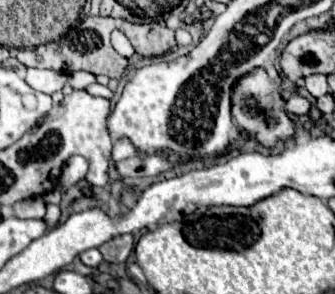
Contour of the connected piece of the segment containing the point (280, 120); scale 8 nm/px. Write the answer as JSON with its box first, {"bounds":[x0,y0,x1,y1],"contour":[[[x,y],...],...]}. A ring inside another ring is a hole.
{"bounds":[233,68,295,146],"contour":[[[257,68],[253,76],[245,76],[239,80],[233,92],[233,118],[235,126],[241,132],[247,132],[263,146],[273,146],[279,138],[287,140],[295,132],[295,122],[291,120],[289,113],[284,110],[285,98],[281,87],[282,75],[275,79],[269,78],[263,68]]]}

